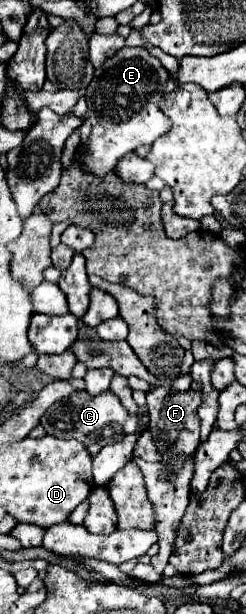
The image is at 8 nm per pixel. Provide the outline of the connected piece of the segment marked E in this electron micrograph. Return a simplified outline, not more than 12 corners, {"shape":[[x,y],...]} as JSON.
{"shape":[[125,46],[95,70],[79,156],[105,176],[169,132],[167,70]]}

